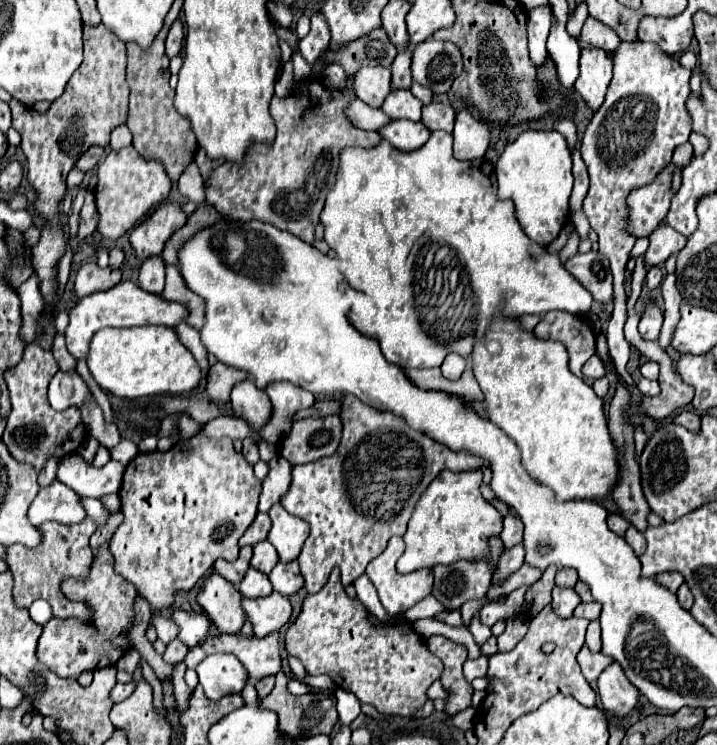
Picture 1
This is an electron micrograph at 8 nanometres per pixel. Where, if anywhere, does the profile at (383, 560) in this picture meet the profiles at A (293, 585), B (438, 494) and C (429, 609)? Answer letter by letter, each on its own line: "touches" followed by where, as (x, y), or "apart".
A: apart
B: touches (400, 556)
C: touches (416, 603)

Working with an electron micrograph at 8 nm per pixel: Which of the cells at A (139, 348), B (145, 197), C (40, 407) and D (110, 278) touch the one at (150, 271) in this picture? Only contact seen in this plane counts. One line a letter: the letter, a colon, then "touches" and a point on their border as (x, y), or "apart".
A: apart
B: apart
C: apart
D: apart

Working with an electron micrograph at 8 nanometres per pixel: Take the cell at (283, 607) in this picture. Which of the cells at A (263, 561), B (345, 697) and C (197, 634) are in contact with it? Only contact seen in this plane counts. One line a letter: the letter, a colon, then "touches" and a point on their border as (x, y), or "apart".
A: apart
B: apart
C: apart

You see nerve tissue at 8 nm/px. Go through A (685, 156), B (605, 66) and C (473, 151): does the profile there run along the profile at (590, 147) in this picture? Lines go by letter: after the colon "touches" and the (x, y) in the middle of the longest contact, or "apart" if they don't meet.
A: touches (675, 148)
B: touches (608, 84)
C: apart

